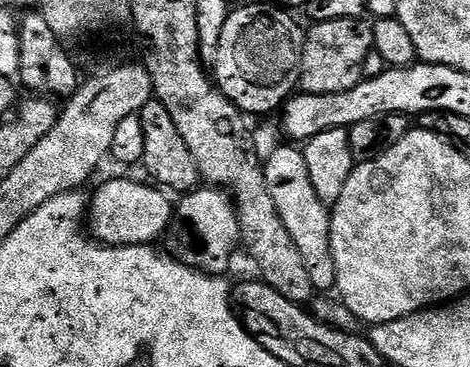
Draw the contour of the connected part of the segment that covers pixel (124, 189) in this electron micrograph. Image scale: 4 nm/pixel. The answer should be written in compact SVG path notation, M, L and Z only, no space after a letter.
M109 179L94 193L93 199L91 195L87 207L87 231L96 242L106 247L147 247L156 244L156 239L168 232L175 218L174 204L169 204L170 196L164 190L145 183L136 183L133 179Z

